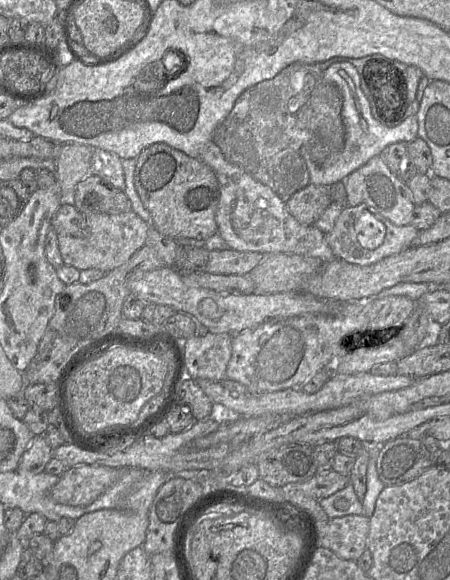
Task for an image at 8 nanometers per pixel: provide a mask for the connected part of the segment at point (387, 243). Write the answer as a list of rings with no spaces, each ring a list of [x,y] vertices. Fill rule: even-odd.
[[[367,205],[345,206],[333,229],[325,234],[325,240],[335,259],[354,265],[369,266],[412,247],[419,232],[411,224],[405,226],[392,224],[375,209]]]

